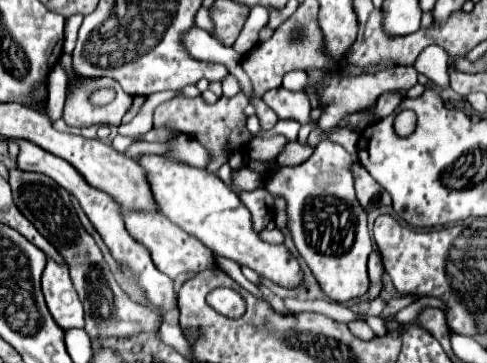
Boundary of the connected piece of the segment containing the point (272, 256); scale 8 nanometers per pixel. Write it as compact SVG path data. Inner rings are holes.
M139 155L135 161L143 167L149 179L149 189L153 191L153 199L159 211L171 223L177 223L177 227L197 237L213 253L229 257L239 265L247 265L261 277L267 277L281 287L293 289L301 283L303 273L297 259L287 251L285 245L269 245L259 239L251 225L251 213L241 203L239 195L215 173L165 159L161 155Z

